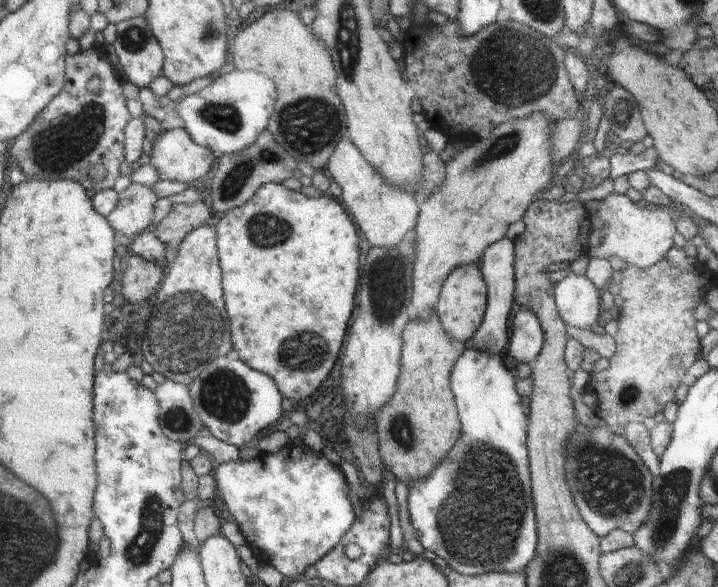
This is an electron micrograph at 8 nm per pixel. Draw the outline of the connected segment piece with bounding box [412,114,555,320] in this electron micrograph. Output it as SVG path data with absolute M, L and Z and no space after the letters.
M532 114L522 120L512 120L506 124L498 124L488 139L478 139L470 146L462 148L445 163L447 180L444 180L428 200L420 202L420 215L413 229L416 238L416 258L413 267L413 301L412 318L428 318L428 312L435 310L440 290L448 274L464 264L474 264L485 255L490 244L502 240L512 222L520 220L532 198L542 192L542 188L550 186L552 180L552 158L550 158L550 132L553 122L546 120L544 114Z

